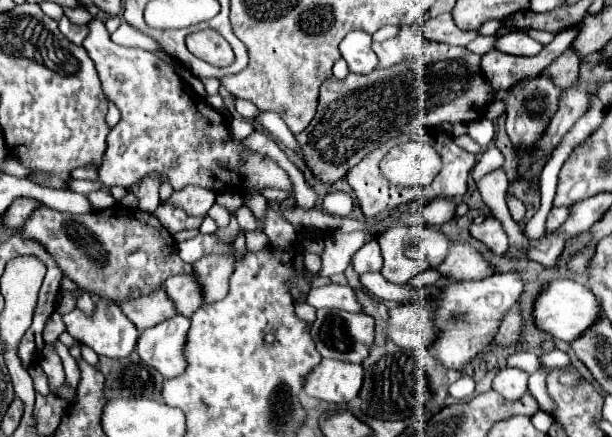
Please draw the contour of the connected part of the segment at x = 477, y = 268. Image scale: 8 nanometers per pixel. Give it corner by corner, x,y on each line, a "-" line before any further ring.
452,242
446,260
438,266
442,276
452,276
456,280
482,280
492,274
492,266
474,248

